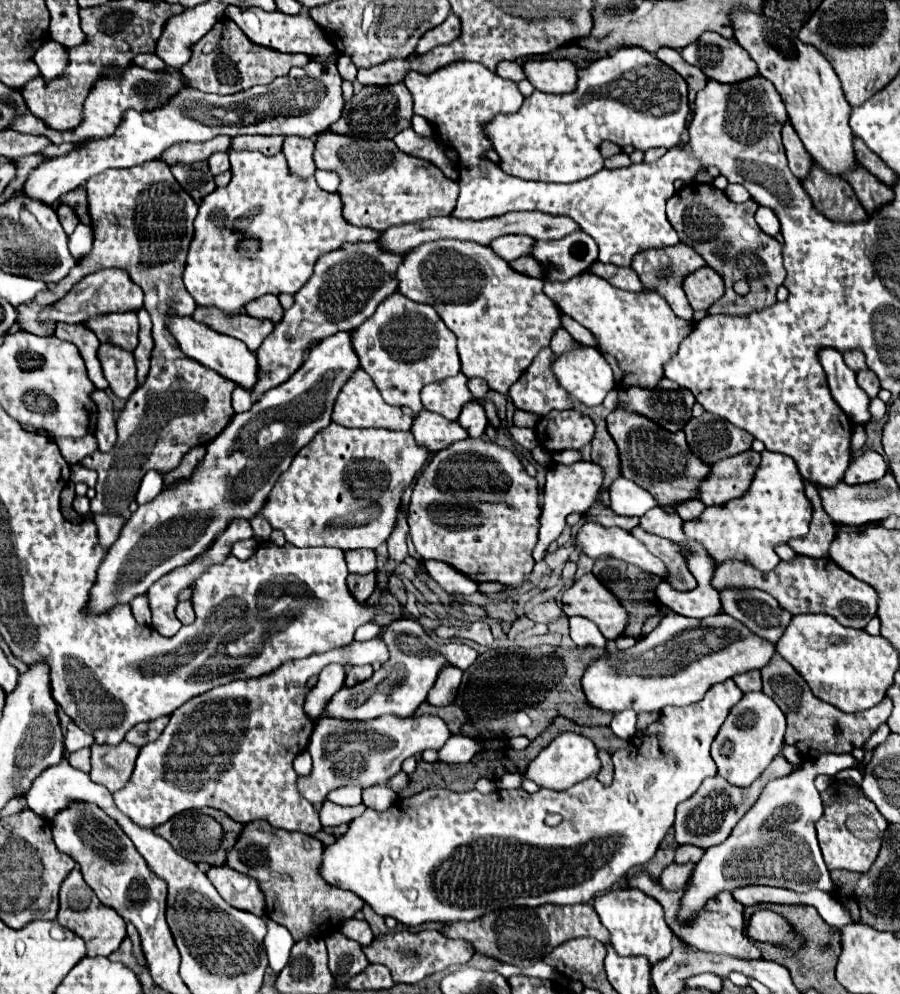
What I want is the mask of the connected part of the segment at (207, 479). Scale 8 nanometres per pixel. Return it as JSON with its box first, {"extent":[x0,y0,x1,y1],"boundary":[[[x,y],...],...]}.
{"extent":[91,332,359,614],"boundary":[[[339,332],[313,346],[301,368],[287,382],[265,392],[249,412],[235,414],[227,428],[207,444],[207,454],[195,468],[191,480],[183,480],[175,488],[163,490],[151,504],[143,504],[137,508],[137,512],[131,514],[129,522],[121,530],[119,540],[109,548],[109,554],[99,568],[99,580],[91,590],[91,608],[95,610],[95,614],[107,612],[107,608],[115,606],[117,602],[129,602],[133,596],[145,594],[149,586],[161,576],[197,558],[227,528],[233,518],[253,518],[263,508],[273,484],[289,468],[295,454],[319,430],[331,424],[333,402],[355,368],[359,368],[359,358],[351,348],[349,332]]]}

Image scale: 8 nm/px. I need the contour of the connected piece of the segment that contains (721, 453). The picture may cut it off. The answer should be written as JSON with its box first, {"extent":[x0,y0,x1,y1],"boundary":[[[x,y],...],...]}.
{"extent":[685,412,753,464],"boundary":[[[709,412],[689,420],[685,434],[691,452],[707,464],[715,464],[717,460],[745,452],[753,442],[753,436],[749,432]]]}

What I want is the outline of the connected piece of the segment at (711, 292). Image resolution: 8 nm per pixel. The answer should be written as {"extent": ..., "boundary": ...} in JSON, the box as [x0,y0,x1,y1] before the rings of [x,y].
{"extent":[683,266,725,310],"boundary":[[[703,266],[703,268],[687,274],[683,278],[683,290],[685,290],[693,310],[707,310],[725,292],[721,276],[709,266]]]}

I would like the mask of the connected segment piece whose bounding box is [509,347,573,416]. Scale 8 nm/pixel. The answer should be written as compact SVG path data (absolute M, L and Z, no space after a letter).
M544 347L521 378L511 386L509 396L517 410L545 416L551 410L573 408L573 400L567 392L563 392L563 388L559 388L559 382L551 372L551 356L555 356L551 348Z

